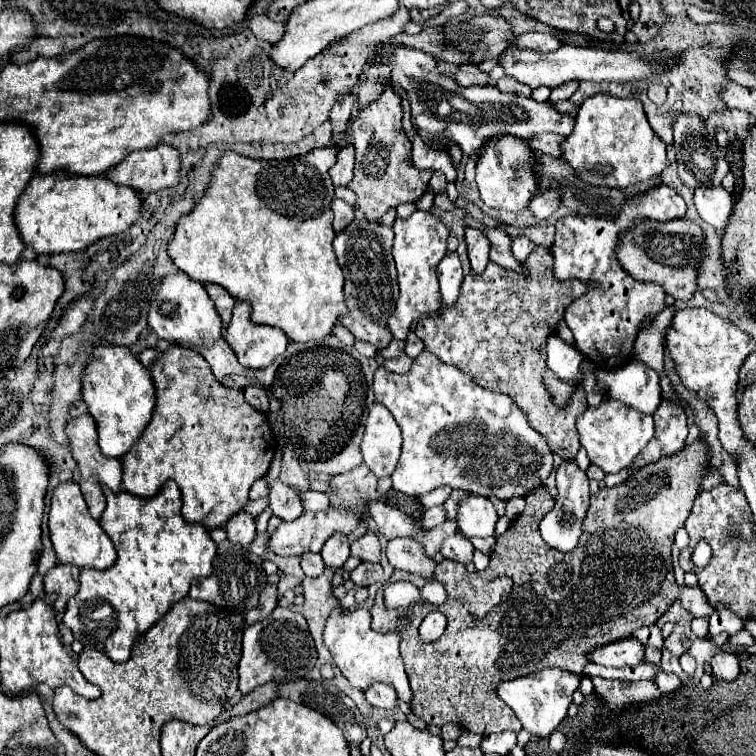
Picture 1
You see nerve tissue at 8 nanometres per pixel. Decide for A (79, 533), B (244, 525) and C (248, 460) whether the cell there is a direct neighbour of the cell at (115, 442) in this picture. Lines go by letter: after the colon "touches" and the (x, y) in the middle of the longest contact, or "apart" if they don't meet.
A: apart
B: apart
C: touches (151, 415)

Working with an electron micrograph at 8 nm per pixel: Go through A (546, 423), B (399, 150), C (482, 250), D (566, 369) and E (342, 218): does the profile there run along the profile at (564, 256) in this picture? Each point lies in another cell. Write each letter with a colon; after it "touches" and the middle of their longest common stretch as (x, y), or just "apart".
A: touches (566, 280)
B: apart
C: apart
D: touches (577, 350)
E: apart

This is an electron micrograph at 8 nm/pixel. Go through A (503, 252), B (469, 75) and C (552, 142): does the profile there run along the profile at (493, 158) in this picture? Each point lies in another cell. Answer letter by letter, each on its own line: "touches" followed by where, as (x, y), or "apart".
A: apart
B: apart
C: touches (530, 146)

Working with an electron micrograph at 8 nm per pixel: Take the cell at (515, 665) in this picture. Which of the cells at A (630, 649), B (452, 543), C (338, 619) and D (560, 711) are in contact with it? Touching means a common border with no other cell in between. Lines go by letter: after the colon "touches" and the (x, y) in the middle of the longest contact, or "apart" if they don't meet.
A: touches (603, 645)
B: touches (455, 561)
C: touches (404, 668)
D: touches (525, 675)

